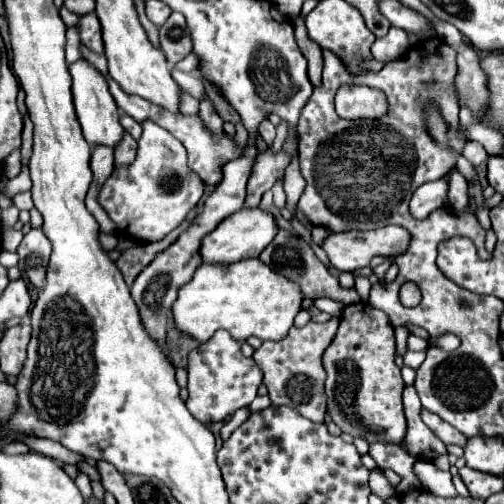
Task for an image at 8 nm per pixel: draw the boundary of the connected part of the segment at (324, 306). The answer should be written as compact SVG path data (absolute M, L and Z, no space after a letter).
M317 298L315 300L315 308L321 310L321 312L327 312L331 316L339 316L341 310L343 310L343 304L335 302L335 300L329 300L329 298Z

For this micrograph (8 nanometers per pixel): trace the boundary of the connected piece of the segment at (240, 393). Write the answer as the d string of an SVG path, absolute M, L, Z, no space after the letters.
M217 332L205 344L199 344L195 350L189 352L189 366L187 366L189 400L185 404L189 412L203 424L223 422L225 418L233 416L237 408L249 406L255 400L261 380L263 380L261 368L251 358L245 358L241 354L241 344L233 340L227 332Z

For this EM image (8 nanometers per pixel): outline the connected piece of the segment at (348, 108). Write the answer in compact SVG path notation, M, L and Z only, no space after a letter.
M341 86L335 96L335 110L341 118L381 118L385 116L389 104L385 94L369 86Z

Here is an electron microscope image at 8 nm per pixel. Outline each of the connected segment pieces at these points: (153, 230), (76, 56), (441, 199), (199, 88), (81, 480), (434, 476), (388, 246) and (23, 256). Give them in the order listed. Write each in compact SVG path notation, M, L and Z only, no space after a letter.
M153 120L141 122L143 136L139 138L137 158L127 168L115 168L111 178L99 192L99 204L117 224L119 234L135 236L143 242L165 238L177 228L185 216L197 206L203 196L203 182L187 166L187 152L165 128Z
M69 28L69 30L67 30L65 56L67 56L67 64L73 64L73 62L77 62L77 60L81 60L81 58L83 58L83 54L81 54L81 42L79 42L79 32L77 32L77 28Z
M439 178L435 182L425 182L413 192L411 214L415 218L429 216L433 210L447 204L447 192L449 192L449 184L445 178Z
M172 68L171 75L181 88L182 92L191 95L198 101L203 100L205 97L205 87L200 79L199 71L195 73L185 73L176 68Z
M79 472L78 476L75 479L75 484L79 488L85 500L89 499L92 496L93 493L91 483L86 474L84 474L83 472Z
M417 460L413 466L413 472L417 476L417 480L421 482L421 488L437 494L437 496L457 496L455 486L451 482L451 474L449 472L441 472L437 470L431 462L423 462Z
M385 226L385 228L377 228L377 230L367 230L367 232L359 232L359 230L349 230L349 232L331 232L323 242L321 248L325 250L325 254L329 256L331 264L337 270L345 270L345 272L353 272L357 268L369 266L371 258L381 254L381 256L397 256L399 252L405 252L409 246L409 232L401 226Z
M31 230L25 234L19 250L19 268L25 272L25 278L41 290L45 286L45 272L51 256L51 242L43 234L43 230Z

